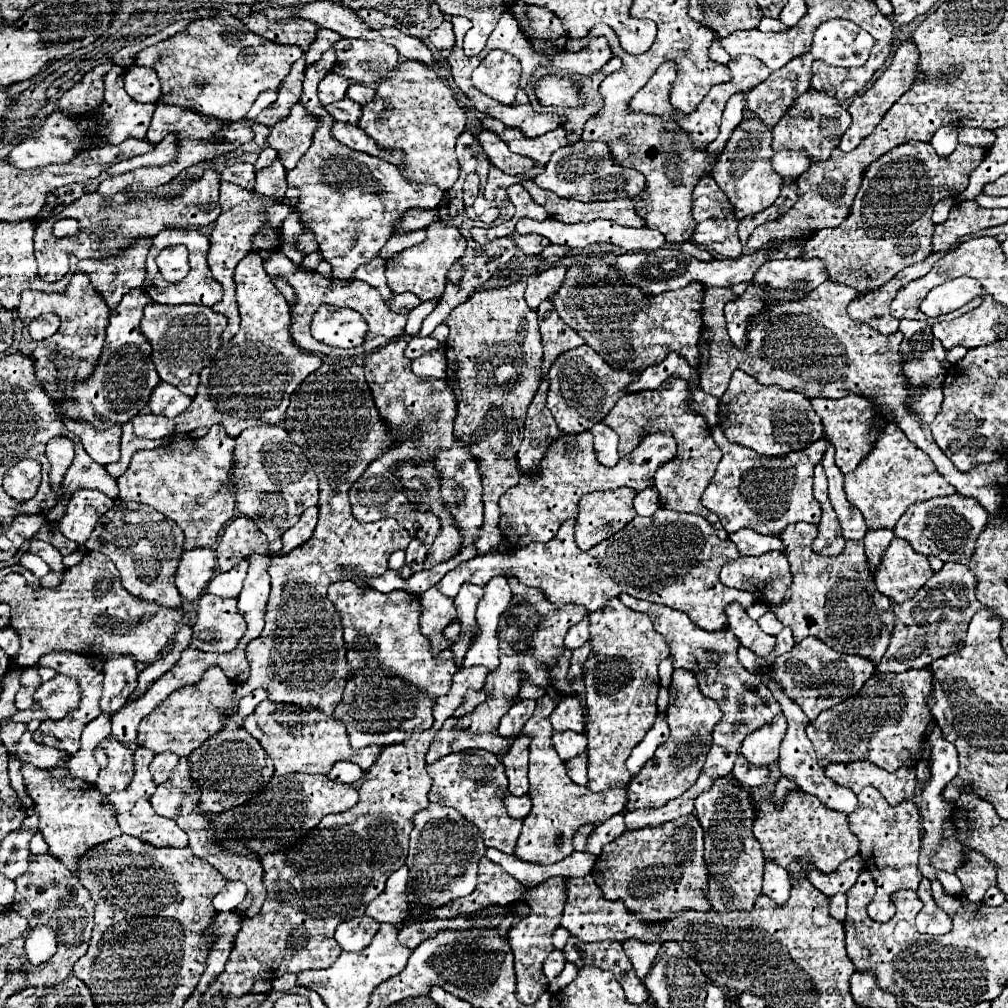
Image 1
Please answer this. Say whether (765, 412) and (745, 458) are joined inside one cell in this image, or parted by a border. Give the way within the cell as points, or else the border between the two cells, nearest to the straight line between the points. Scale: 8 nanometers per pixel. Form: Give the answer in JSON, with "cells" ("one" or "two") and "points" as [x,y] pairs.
{"cells":"two","points":[[719,424],[724,428],[724,433],[726,437],[730,438],[730,441],[742,444],[744,447],[749,447],[758,455],[782,456],[791,452]]}

